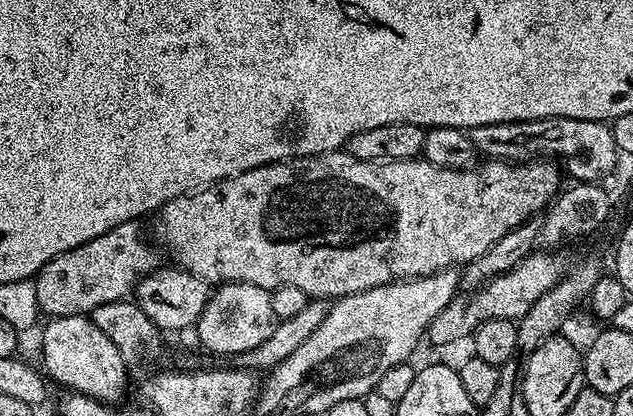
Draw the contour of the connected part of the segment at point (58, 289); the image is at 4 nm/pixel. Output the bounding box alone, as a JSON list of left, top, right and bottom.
[33,220,159,318]

